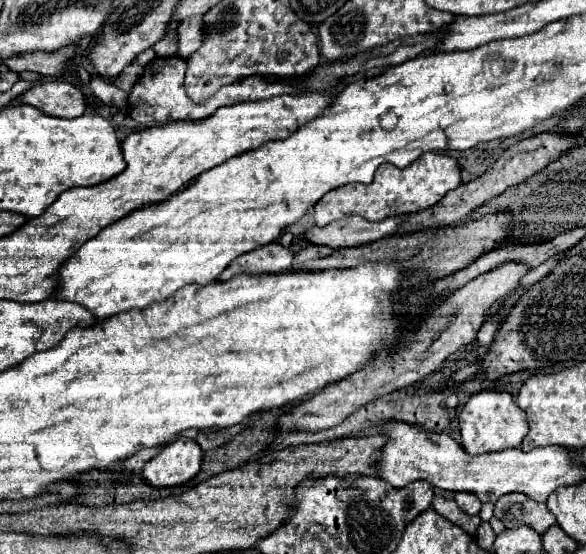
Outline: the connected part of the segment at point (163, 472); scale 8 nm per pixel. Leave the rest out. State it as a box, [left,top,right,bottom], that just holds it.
[142,437,202,487]

